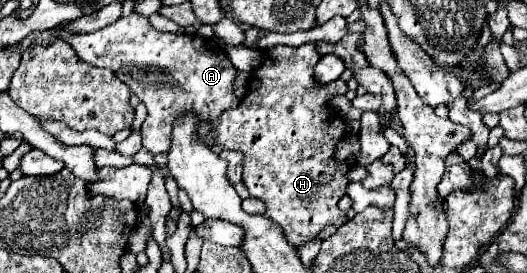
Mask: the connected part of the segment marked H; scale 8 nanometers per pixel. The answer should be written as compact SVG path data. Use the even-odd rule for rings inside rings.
M302 44L302 46L298 46L298 48L292 48L292 46L274 46L274 48L270 48L268 52L262 54L262 66L254 70L250 90L248 90L248 94L240 100L240 104L238 104L236 108L232 108L232 110L226 110L222 116L218 116L218 118L214 118L214 120L210 122L212 132L214 132L214 140L216 140L218 146L228 148L228 150L240 150L240 152L244 154L244 164L242 164L242 166L244 166L244 176L242 176L242 182L244 182L246 188L250 190L250 196L256 196L256 198L260 198L260 200L266 204L264 216L272 218L272 220L284 230L284 236L288 238L288 242L290 242L292 246L300 246L300 244L304 244L304 242L314 240L316 234L318 234L326 224L342 226L342 224L346 222L344 212L340 212L336 204L338 204L338 200L344 196L344 186L348 184L346 172L348 172L350 166L348 166L348 164L338 164L338 162L334 162L334 158L332 158L332 152L334 152L334 148L336 148L336 142L344 136L344 120L342 120L340 116L336 116L336 114L330 110L328 98L330 98L330 96L344 95L348 91L348 86L347 83L340 78L326 85L316 84L316 80L314 80L314 64L316 64L316 62L318 62L318 56L316 56L316 50L312 50L312 44Z

